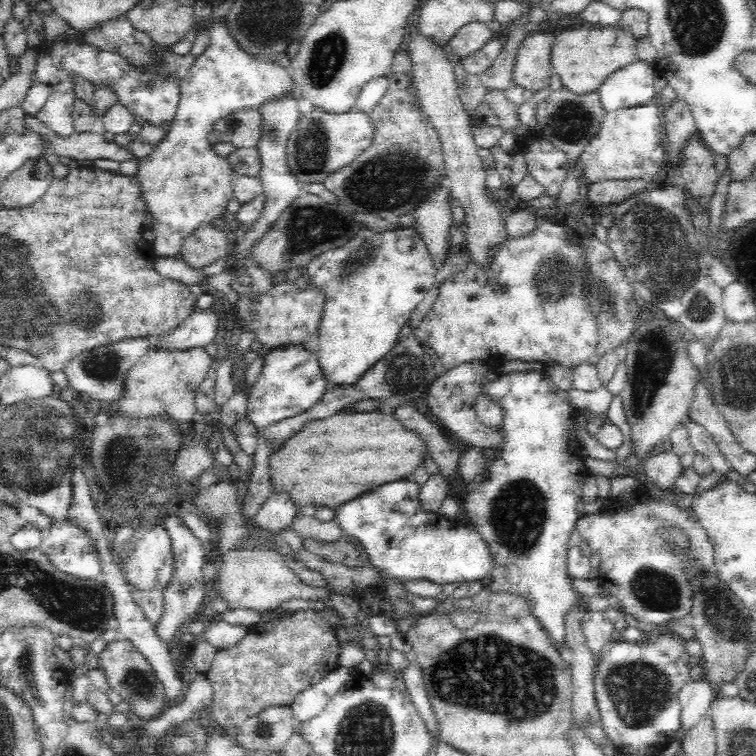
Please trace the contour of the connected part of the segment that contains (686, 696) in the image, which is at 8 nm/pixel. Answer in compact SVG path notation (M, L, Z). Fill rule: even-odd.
M703 677L688 678L678 695L681 706L681 726L684 729L692 728L703 714L709 712L715 694L719 694L717 688Z

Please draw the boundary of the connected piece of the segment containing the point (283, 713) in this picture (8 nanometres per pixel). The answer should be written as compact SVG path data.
M291 705L264 707L245 720L233 735L233 740L244 750L271 748L280 751L293 735Z

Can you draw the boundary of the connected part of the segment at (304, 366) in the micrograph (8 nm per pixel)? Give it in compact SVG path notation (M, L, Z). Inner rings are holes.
M296 343L281 348L265 349L262 370L258 380L249 390L248 411L246 420L260 430L276 424L276 422L310 411L316 402L324 396L328 388L321 377L317 353L306 349L303 343Z

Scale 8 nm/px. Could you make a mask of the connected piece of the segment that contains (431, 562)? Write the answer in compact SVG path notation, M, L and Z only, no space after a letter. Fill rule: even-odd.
M413 478L394 479L392 482L377 486L360 498L347 502L336 510L335 521L341 532L348 538L357 538L368 553L369 564L374 568L384 570L392 577L406 582L407 580L426 579L436 584L448 582L466 582L473 580L487 581L494 570L494 555L490 545L474 526L465 526L457 518L443 515L439 510L424 509L420 501L422 485Z

